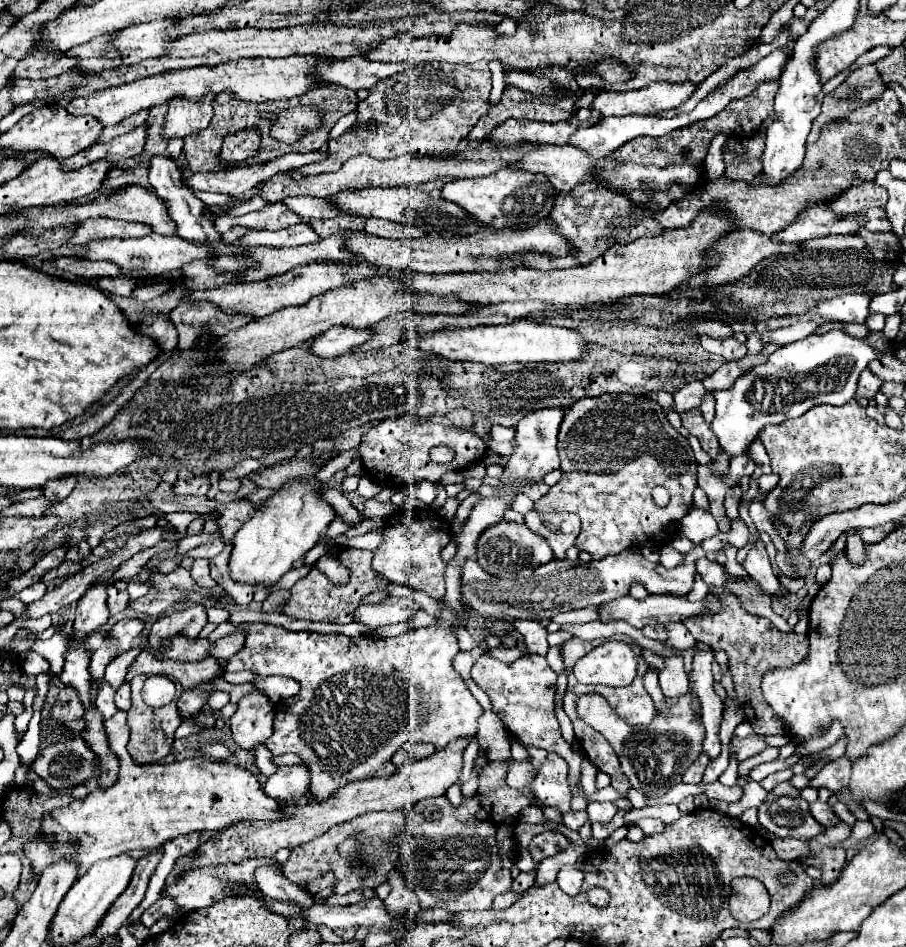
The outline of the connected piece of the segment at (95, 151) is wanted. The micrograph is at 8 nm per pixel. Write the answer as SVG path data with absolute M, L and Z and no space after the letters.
M138 127L138 129L134 129L126 135L120 135L108 143L98 143L98 145L92 145L68 159L60 159L60 165L62 165L62 171L72 171L72 169L80 169L80 167L90 165L100 159L118 163L122 159L140 155L144 149L144 141L146 141L146 127Z

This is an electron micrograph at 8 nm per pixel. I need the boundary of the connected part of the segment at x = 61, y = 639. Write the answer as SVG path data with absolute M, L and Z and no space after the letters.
M58 631L54 637L46 641L36 639L36 643L32 645L32 651L46 657L48 663L52 665L52 673L58 675L60 667L64 665L64 647L68 647L68 635L64 631Z

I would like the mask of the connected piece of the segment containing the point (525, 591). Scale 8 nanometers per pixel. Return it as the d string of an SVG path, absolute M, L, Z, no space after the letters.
M692 509L684 521L680 521L680 533L684 537L692 537L692 543L696 545L690 553L684 555L682 563L674 569L664 569L662 565L654 565L642 557L638 549L626 549L618 555L608 555L600 561L580 561L580 559L552 559L546 565L540 565L530 579L496 579L488 575L476 561L468 561L464 565L462 575L462 595L464 603L472 607L474 613L486 619L530 619L530 621L542 621L546 617L554 617L562 611L582 609L588 605L600 605L614 601L618 597L628 595L630 585L642 583L650 595L678 595L686 597L692 591L692 583L696 577L696 561L706 555L706 551L700 547L700 543L708 537L718 535L718 525L714 517L708 511Z

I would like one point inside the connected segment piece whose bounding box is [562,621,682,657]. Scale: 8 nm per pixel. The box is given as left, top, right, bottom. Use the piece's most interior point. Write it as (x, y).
(597, 629)

